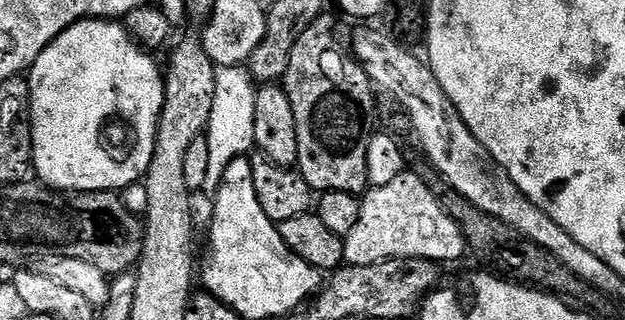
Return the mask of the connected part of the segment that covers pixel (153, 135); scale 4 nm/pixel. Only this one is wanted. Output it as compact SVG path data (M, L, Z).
M88 18L77 24L73 24L61 36L57 36L37 56L37 60L31 65L29 71L29 81L31 84L31 139L33 140L33 152L31 160L34 173L38 181L44 186L51 187L52 190L62 190L64 192L93 192L94 190L110 190L112 192L122 192L129 184L140 181L146 175L149 164L153 160L153 148L157 140L157 128L159 127L159 117L163 111L163 101L165 100L164 71L150 58L152 56L146 49L141 48L139 42L133 39L126 26L115 20L104 20L101 18Z

